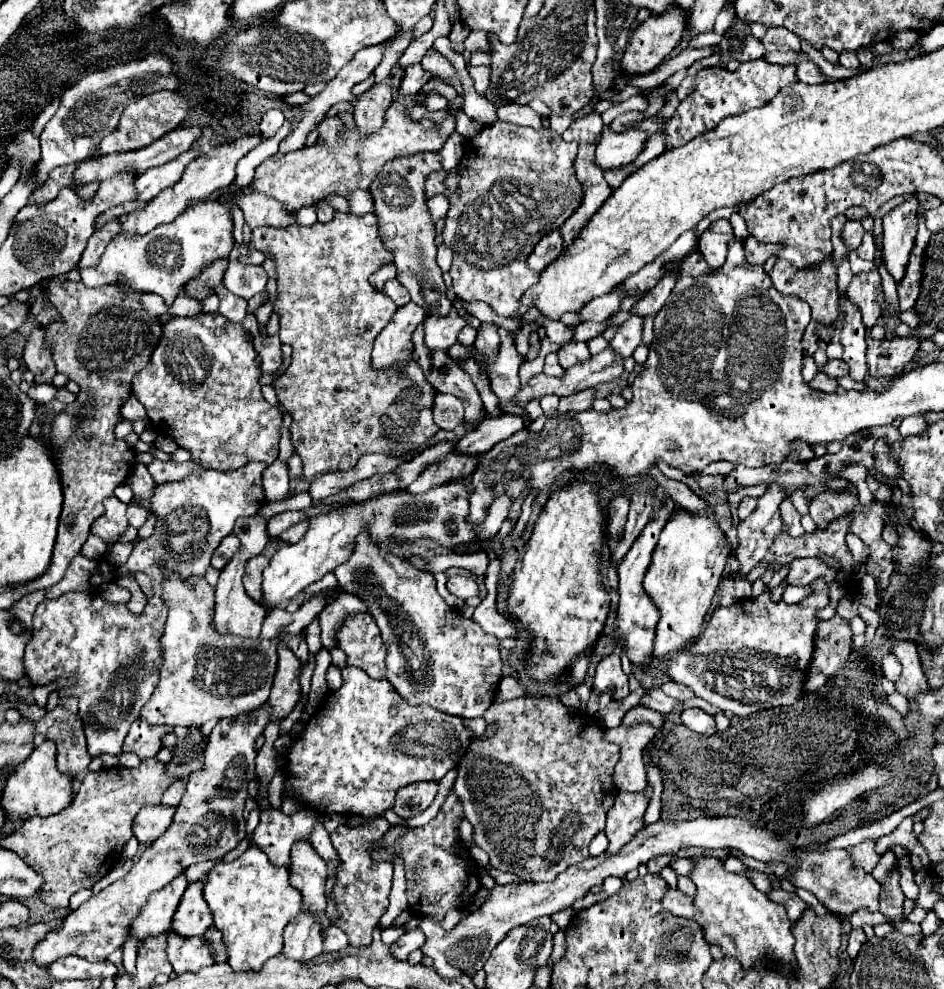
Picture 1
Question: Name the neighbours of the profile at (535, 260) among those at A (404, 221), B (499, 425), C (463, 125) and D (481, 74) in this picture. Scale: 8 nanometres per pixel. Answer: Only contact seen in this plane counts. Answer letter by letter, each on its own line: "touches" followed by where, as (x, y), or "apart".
A: apart
B: apart
C: apart
D: apart

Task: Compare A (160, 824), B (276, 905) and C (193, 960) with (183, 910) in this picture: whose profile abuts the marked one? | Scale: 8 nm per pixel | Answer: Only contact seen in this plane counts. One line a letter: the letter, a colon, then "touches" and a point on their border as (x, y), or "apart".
A: apart
B: touches (206, 903)
C: touches (184, 938)

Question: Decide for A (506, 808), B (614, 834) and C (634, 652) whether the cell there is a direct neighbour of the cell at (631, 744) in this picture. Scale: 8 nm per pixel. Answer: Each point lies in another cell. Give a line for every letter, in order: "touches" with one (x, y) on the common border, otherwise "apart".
A: touches (617, 761)
B: touches (633, 791)
C: apart

